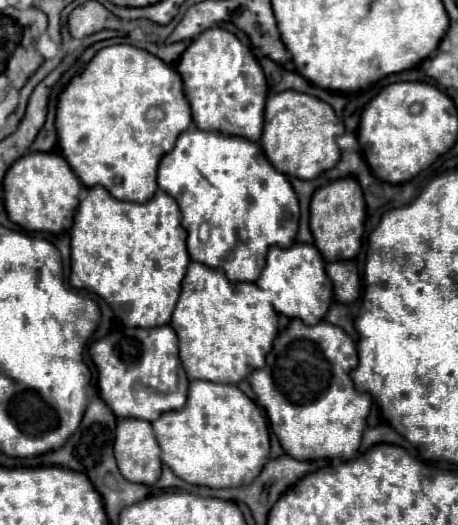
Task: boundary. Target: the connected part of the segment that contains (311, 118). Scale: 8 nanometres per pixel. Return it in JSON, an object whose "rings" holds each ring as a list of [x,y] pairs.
{"rings":[[[282,91],[270,95],[266,101],[266,121],[260,145],[278,171],[298,179],[314,179],[338,163],[340,149],[336,139],[342,133],[344,123],[336,117],[328,103],[306,93]]]}

